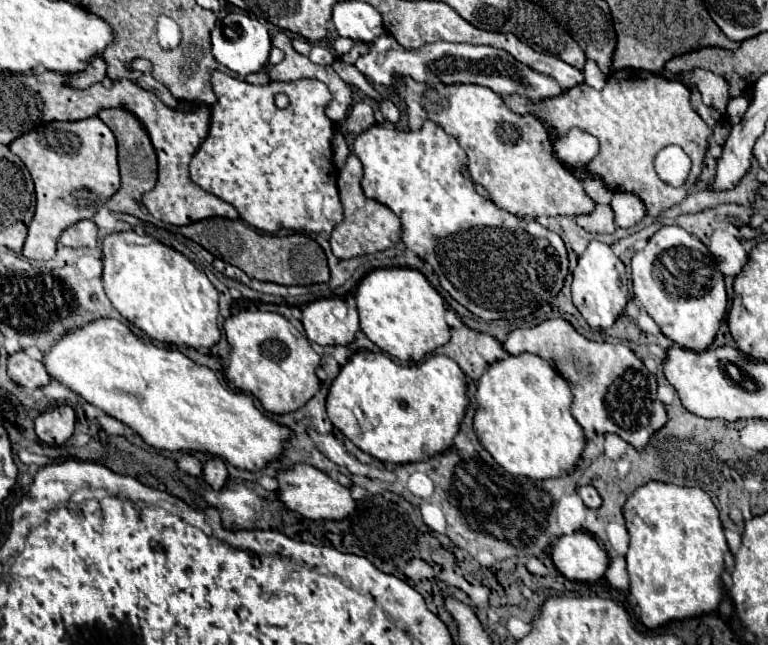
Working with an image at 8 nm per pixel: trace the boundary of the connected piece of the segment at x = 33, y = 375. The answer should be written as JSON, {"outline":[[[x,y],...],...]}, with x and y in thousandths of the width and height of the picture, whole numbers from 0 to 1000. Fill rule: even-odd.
{"outline":[[[31,544],[10,553],[10,581],[26,600],[39,600],[39,603],[49,603],[65,594],[60,569],[52,560],[36,553]]]}

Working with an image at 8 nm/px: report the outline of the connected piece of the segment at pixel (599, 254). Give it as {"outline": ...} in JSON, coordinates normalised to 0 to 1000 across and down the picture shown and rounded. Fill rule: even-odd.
{"outline":[[[771,374],[755,395],[745,423],[745,470],[771,510],[792,510],[810,488],[818,470],[818,426],[813,408],[799,395],[789,377]]]}

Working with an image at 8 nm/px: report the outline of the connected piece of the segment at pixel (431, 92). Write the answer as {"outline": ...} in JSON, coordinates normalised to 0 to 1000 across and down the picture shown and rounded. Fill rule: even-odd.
{"outline":[[[529,119],[521,126],[521,147],[529,157],[531,194],[536,203],[549,197],[549,188],[570,191],[583,209],[589,209],[609,240],[609,265],[617,284],[635,296],[638,312],[674,336],[706,336],[706,333],[766,333],[773,327],[776,315],[763,302],[758,284],[742,271],[719,240],[716,219],[711,212],[708,194],[698,181],[674,181],[667,175],[656,157],[628,132],[552,132],[534,126]]]}

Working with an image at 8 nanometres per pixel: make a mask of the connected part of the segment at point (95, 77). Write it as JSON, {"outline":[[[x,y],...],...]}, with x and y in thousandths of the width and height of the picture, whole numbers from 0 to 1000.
{"outline":[[[128,85],[128,88],[122,88],[122,91],[115,98],[109,116],[104,116],[104,119],[91,119],[91,129],[94,129],[96,135],[115,135],[115,132],[120,132],[120,129],[133,126],[135,116],[138,116],[138,107],[141,107],[141,101],[138,101],[135,88]]]}

